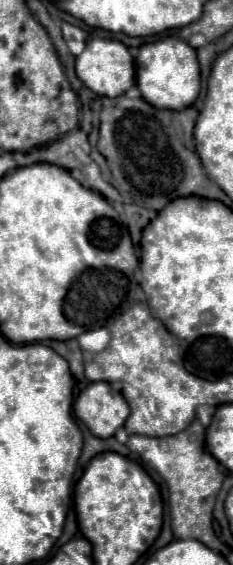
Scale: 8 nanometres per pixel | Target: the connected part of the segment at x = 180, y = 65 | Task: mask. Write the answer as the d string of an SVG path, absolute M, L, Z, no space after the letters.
M166 37L142 45L136 57L136 83L142 97L150 105L170 111L188 109L200 93L200 67L196 49L192 49L184 39L178 37Z

